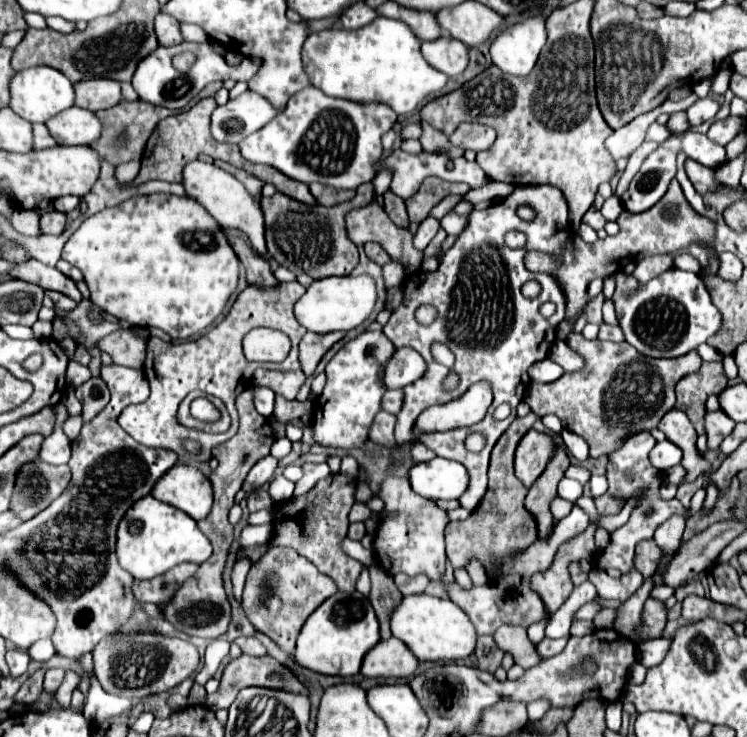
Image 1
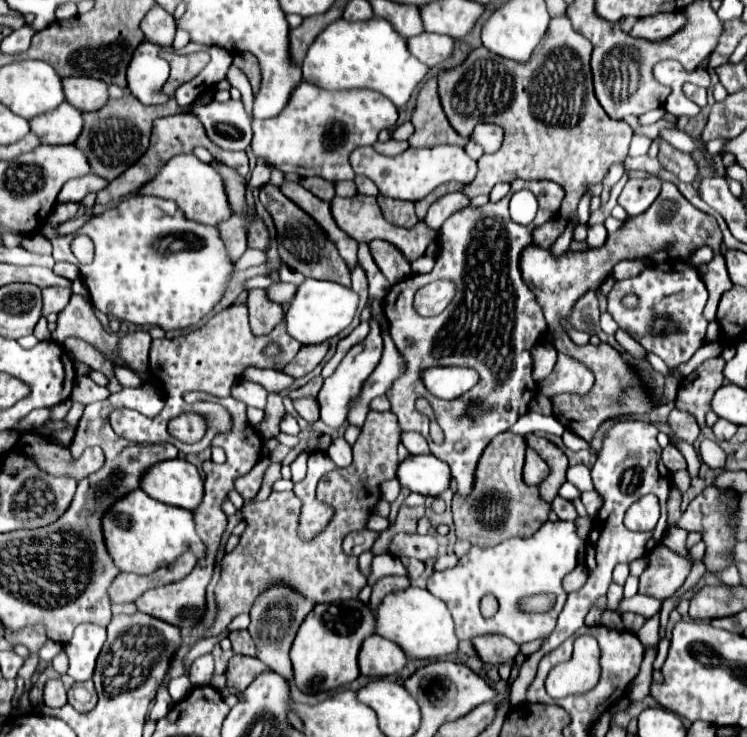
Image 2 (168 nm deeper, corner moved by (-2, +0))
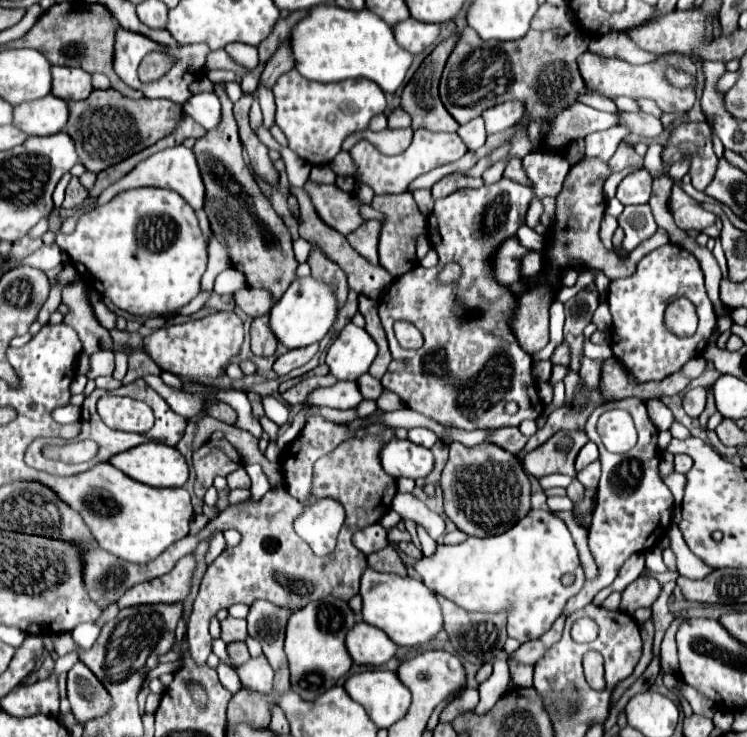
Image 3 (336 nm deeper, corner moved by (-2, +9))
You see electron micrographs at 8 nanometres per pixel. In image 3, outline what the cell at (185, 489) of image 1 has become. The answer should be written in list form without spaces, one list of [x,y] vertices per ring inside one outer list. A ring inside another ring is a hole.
[[[148,441],[120,453],[112,465],[128,477],[152,487],[178,489],[184,487],[190,475],[184,455],[176,447],[160,445],[158,441]]]

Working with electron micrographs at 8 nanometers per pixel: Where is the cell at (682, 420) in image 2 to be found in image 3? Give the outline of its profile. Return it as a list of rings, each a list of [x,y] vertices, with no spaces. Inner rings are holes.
[[[696,387],[696,389],[690,389],[690,391],[684,393],[682,407],[684,407],[684,411],[690,417],[696,419],[704,411],[704,403],[706,403],[706,391],[704,391],[704,387]]]

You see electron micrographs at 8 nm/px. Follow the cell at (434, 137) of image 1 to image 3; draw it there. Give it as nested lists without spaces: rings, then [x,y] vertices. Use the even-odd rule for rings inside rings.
[[[450,37],[448,41],[442,41],[434,47],[434,51],[424,59],[424,63],[420,65],[420,69],[414,73],[414,77],[408,81],[408,85],[402,91],[402,109],[412,117],[412,129],[428,129],[428,131],[456,131],[460,125],[456,123],[454,117],[450,117],[450,113],[446,111],[446,107],[442,105],[440,97],[438,97],[438,81],[444,69],[444,63],[456,43],[456,37]]]

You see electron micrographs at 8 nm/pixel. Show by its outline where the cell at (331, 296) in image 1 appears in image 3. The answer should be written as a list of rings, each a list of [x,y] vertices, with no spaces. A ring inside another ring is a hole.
[[[308,275],[308,277],[296,279],[288,287],[288,291],[274,303],[270,311],[270,325],[280,343],[284,343],[288,349],[298,349],[298,347],[318,343],[336,323],[338,311],[340,311],[340,305],[334,289],[322,279]]]

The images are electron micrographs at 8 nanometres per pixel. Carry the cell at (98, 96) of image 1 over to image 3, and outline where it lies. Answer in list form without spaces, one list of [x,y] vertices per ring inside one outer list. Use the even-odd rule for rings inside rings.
[[[52,67],[52,93],[64,101],[88,99],[92,87],[92,75],[80,67]]]

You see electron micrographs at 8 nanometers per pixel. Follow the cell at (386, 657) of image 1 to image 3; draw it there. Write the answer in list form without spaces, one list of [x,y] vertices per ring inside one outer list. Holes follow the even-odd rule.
[[[358,623],[348,631],[346,637],[348,653],[352,653],[352,661],[358,665],[384,665],[388,663],[396,651],[398,645],[378,627],[372,627],[368,623]]]

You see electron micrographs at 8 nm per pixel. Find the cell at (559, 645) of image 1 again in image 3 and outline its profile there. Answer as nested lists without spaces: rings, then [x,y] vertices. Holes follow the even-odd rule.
[[[630,397],[630,399],[608,401],[600,407],[596,407],[586,423],[586,435],[590,441],[594,441],[598,445],[600,463],[602,463],[602,477],[600,477],[598,495],[596,495],[594,519],[588,529],[588,543],[590,543],[590,551],[592,551],[596,567],[598,567],[598,577],[586,581],[584,589],[568,599],[568,603],[564,605],[564,611],[562,611],[564,617],[570,617],[574,611],[586,607],[600,589],[610,587],[614,577],[618,575],[620,565],[630,555],[640,553],[640,551],[648,551],[648,549],[660,545],[660,541],[666,537],[666,533],[672,525],[672,511],[674,511],[674,497],[658,473],[658,465],[660,465],[660,457],[662,457],[660,449],[658,449],[658,429],[648,419],[644,401]],[[610,409],[628,411],[636,423],[638,443],[628,453],[616,455],[616,453],[606,451],[606,447],[602,445],[602,441],[598,437],[596,421],[598,421],[600,413],[610,411]],[[596,581],[602,585],[594,585]],[[608,581],[610,581],[610,585],[604,585]]]

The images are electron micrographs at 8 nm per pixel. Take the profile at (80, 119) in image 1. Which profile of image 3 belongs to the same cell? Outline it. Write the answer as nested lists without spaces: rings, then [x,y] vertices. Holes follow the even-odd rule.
[[[56,95],[14,107],[14,125],[28,135],[54,135],[68,123],[68,103]]]

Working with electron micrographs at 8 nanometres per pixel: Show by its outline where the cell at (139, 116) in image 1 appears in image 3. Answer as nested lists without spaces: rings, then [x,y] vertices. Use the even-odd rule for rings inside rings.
[[[96,89],[92,91],[92,97],[88,97],[88,101],[70,103],[70,119],[66,131],[76,143],[80,163],[88,171],[100,173],[166,137],[174,129],[180,113],[182,107],[168,99],[142,97],[136,101],[124,97],[116,89]]]

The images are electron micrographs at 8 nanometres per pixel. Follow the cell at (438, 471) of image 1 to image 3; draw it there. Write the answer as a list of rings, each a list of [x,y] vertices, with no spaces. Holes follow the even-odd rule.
[[[396,439],[382,449],[382,465],[392,477],[424,479],[434,471],[434,455],[408,439]]]

